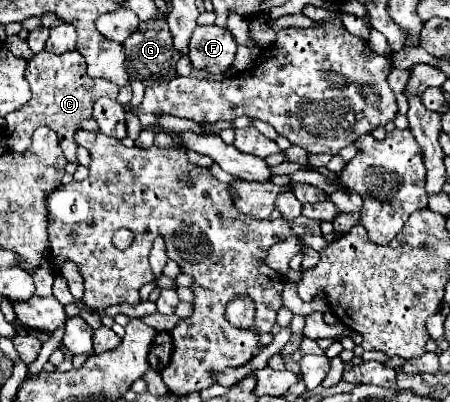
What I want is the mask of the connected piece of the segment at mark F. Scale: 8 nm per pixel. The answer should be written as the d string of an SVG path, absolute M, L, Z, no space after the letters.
M216 24L198 26L190 38L192 66L210 74L222 74L236 56L234 36Z

